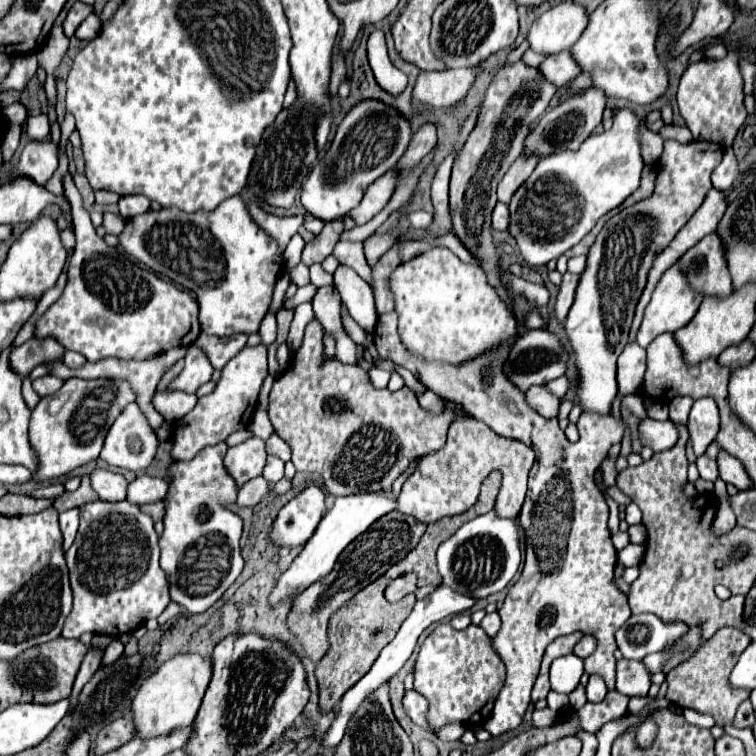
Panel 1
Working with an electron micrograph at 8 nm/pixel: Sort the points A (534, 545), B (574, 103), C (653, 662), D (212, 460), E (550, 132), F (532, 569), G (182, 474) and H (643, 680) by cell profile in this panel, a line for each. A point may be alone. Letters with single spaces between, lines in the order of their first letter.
A F
B E
C
D G
H

